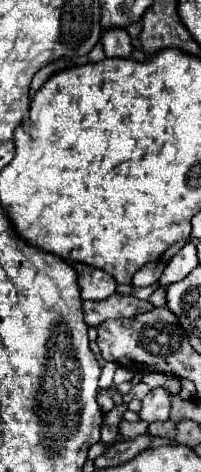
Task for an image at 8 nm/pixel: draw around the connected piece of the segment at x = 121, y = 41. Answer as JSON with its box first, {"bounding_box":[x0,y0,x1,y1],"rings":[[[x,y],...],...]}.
{"bounding_box":[101,29,131,57],"rings":[[[103,29],[101,45],[107,57],[129,57],[131,55],[131,37],[125,29]]]}

